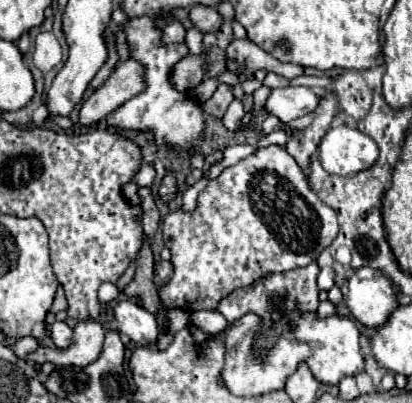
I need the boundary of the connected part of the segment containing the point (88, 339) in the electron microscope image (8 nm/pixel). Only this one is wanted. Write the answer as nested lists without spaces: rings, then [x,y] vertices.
[[[83,320],[73,330],[73,342],[69,348],[49,348],[39,346],[33,354],[29,354],[29,360],[37,366],[43,366],[45,362],[51,362],[55,366],[87,366],[89,362],[95,362],[101,354],[103,346],[103,328],[95,320]]]

